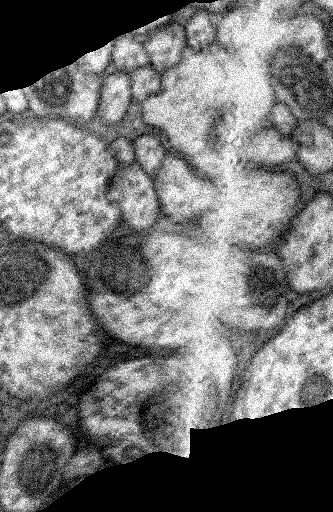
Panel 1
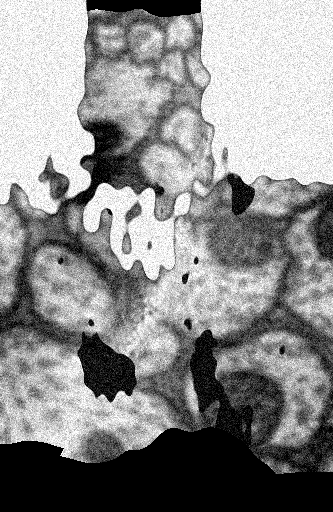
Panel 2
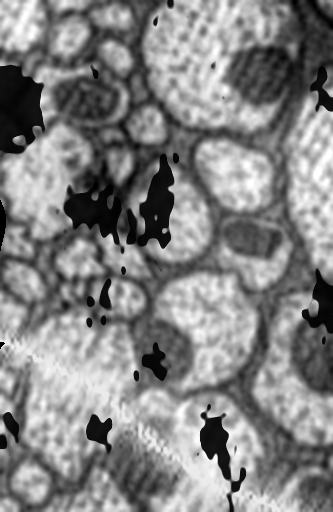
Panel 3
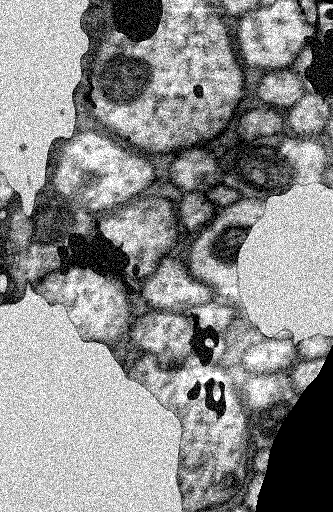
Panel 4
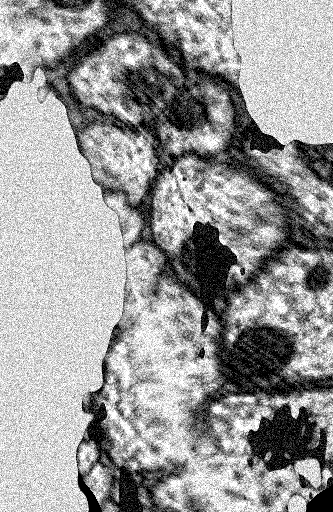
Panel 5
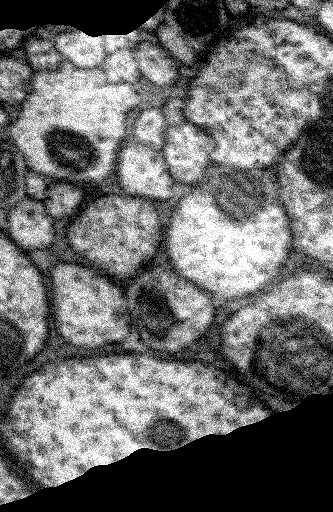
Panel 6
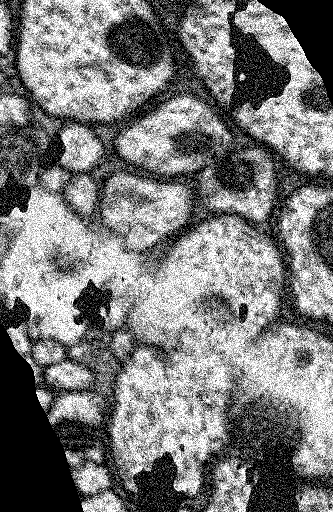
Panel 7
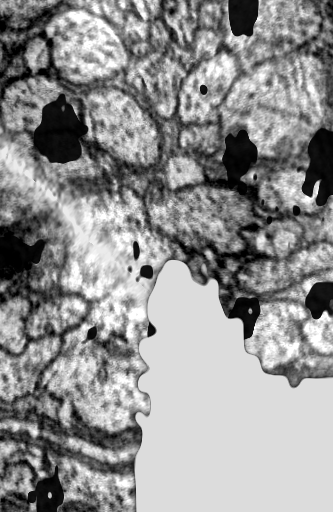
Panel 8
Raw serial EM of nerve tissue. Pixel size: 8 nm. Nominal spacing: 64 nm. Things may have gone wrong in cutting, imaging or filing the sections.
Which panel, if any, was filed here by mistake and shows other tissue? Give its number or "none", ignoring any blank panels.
8

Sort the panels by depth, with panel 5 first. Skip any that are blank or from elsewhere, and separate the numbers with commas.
5, 7, 4, 1, 6, 2, 3

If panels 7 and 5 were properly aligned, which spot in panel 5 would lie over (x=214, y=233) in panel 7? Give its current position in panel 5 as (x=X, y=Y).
(x=175, y=179)

